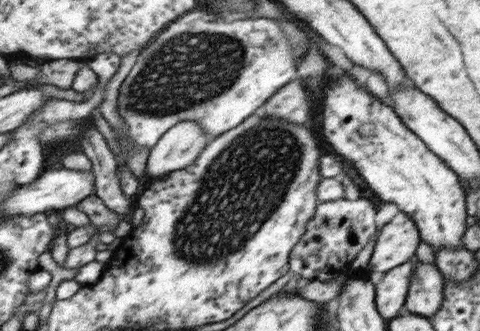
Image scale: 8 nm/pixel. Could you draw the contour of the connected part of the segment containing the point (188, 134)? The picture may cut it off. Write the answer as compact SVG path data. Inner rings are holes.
M185 120L173 126L151 150L147 174L153 180L189 168L213 139L195 120Z

